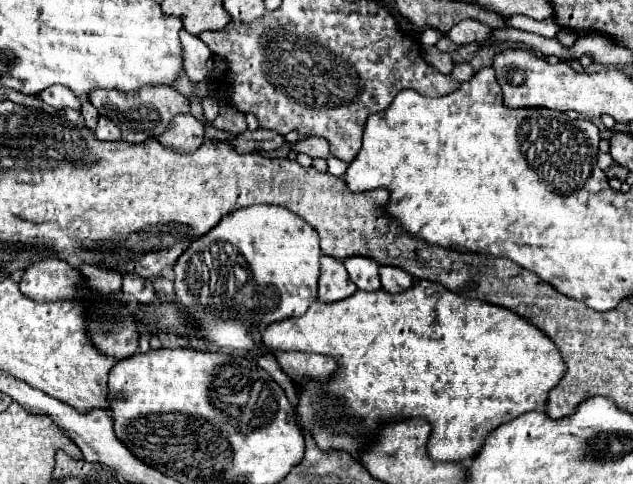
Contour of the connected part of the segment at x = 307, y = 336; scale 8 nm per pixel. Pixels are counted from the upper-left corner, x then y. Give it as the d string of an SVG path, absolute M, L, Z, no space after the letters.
M414 281L414 285L398 295L390 295L384 289L378 291L356 291L354 295L338 301L338 303L320 303L316 301L314 305L310 305L310 309L302 315L302 317L292 317L286 321L278 321L274 325L268 325L264 329L262 335L264 343L268 349L280 349L280 351L304 351L304 353L322 353L322 355L330 355L338 361L338 373L334 379L330 379L328 383L316 383L316 381L306 381L296 385L298 387L298 413L300 413L300 421L306 429L312 431L314 441L318 443L320 449L330 451L330 449L342 449L346 453L350 453L352 457L356 457L366 443L374 437L374 433L378 431L378 427L386 421L394 421L400 417L424 417L430 425L432 425L432 435L428 441L428 455L434 461L466 461L478 455L478 451L484 445L484 439L502 423L508 423L512 419L516 419L518 415L526 413L526 411L536 411L536 409L544 409L546 401L548 401L548 393L558 385L558 381L564 377L566 373L566 363L560 355L560 351L556 349L554 341L540 331L536 325L532 325L530 321L522 319L520 315L492 305L488 301L480 301L480 299L470 299L464 295L456 295L448 289L444 289L438 283L432 281Z

